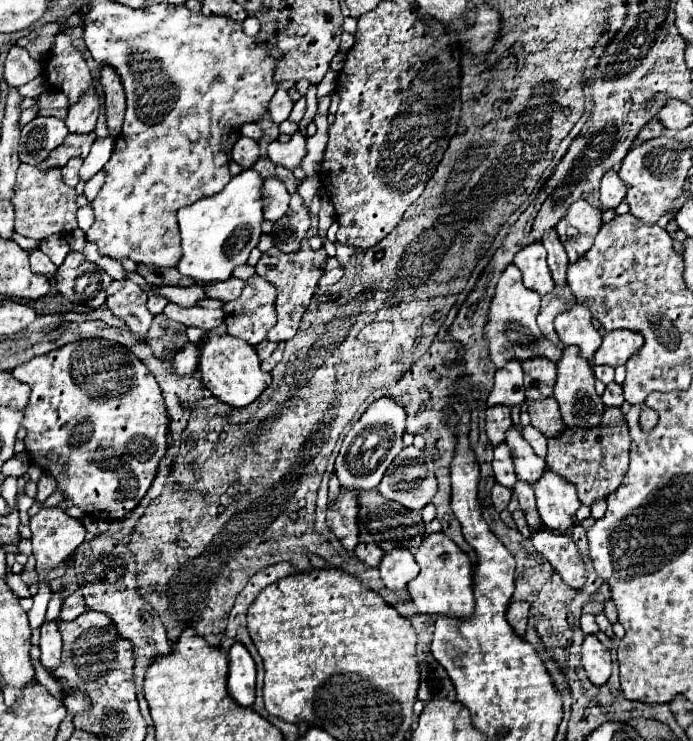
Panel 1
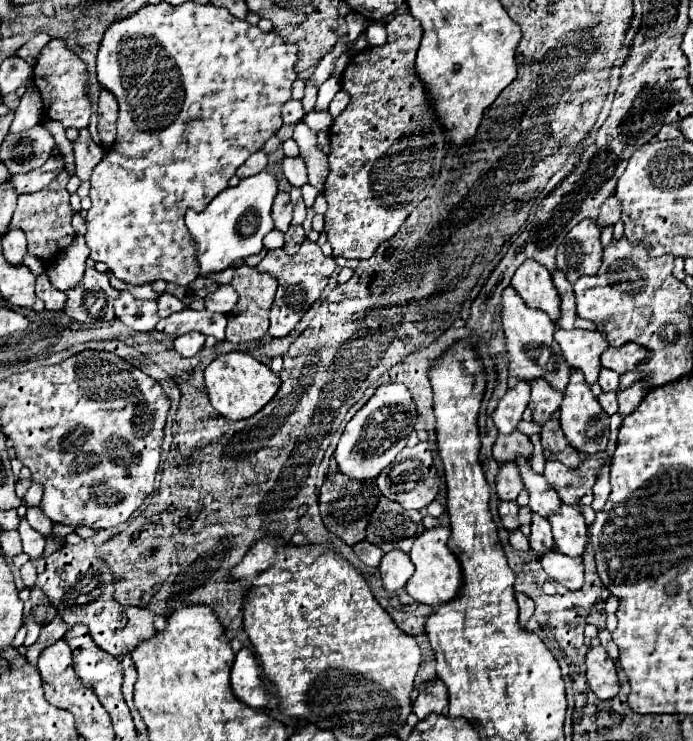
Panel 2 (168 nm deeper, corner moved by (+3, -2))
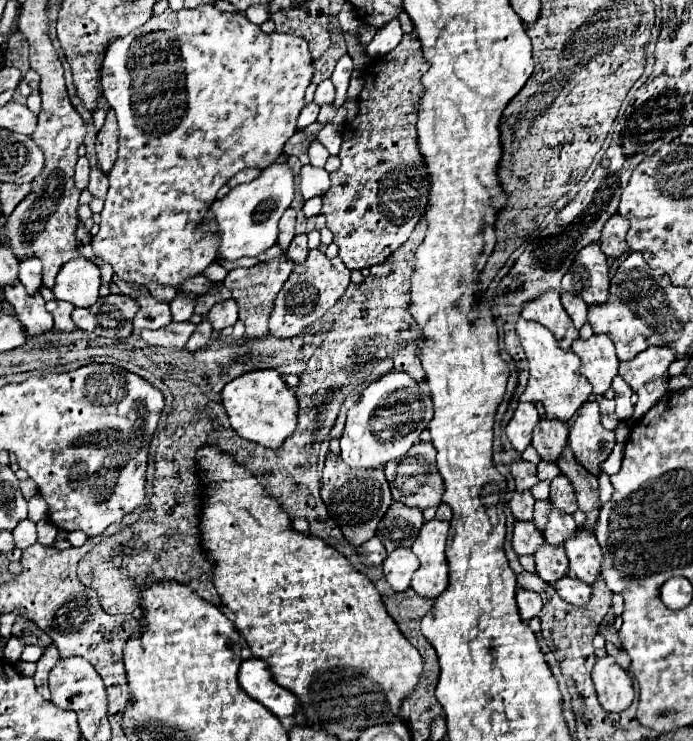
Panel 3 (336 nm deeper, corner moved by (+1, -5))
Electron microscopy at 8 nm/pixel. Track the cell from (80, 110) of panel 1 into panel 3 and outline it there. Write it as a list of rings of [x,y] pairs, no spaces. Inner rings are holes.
[[[98,166],[90,168],[90,184],[88,184],[88,192],[90,192],[92,196],[104,198],[106,188],[108,188],[108,176],[106,176]]]

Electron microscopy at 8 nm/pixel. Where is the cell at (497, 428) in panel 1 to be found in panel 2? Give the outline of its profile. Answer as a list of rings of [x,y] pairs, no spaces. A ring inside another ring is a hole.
[[[514,431],[510,435],[498,435],[494,451],[492,451],[494,459],[498,463],[502,461],[516,461],[516,457],[524,457],[526,461],[532,459],[532,443],[526,435],[522,435],[520,431]]]

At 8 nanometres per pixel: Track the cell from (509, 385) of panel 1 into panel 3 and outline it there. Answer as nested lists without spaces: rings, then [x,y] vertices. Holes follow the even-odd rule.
[[[520,402],[514,410],[514,416],[506,426],[506,436],[518,452],[522,452],[532,442],[532,430],[538,424],[538,420],[540,416],[534,402]]]

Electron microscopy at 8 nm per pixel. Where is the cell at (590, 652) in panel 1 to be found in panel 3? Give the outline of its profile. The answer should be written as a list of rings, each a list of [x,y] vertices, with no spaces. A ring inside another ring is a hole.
[[[612,656],[598,658],[592,670],[598,702],[608,712],[622,712],[634,700],[634,686],[626,670],[622,670]]]

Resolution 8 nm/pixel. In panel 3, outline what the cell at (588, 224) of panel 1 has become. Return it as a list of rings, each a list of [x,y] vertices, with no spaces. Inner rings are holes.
[[[588,244],[576,252],[574,264],[562,278],[562,290],[574,292],[586,304],[602,304],[608,300],[610,276],[608,276],[608,258],[600,250],[600,244]]]

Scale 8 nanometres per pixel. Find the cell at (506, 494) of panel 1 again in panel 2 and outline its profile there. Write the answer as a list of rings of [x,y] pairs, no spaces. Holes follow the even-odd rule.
[[[502,501],[498,511],[500,511],[502,525],[504,525],[506,531],[516,531],[520,527],[520,523],[518,523],[518,505],[514,501]]]

